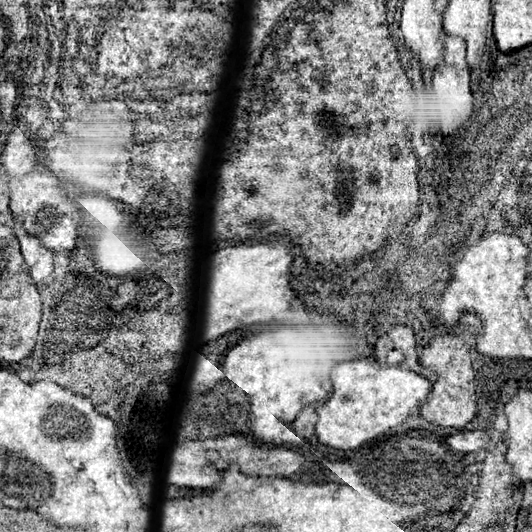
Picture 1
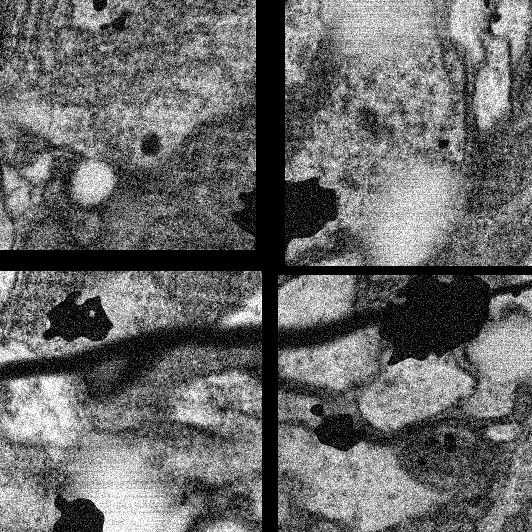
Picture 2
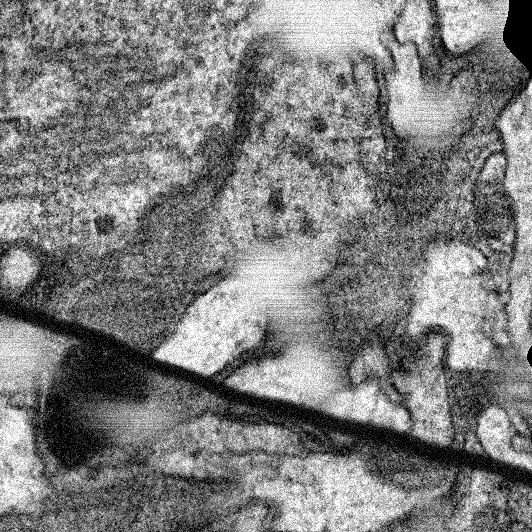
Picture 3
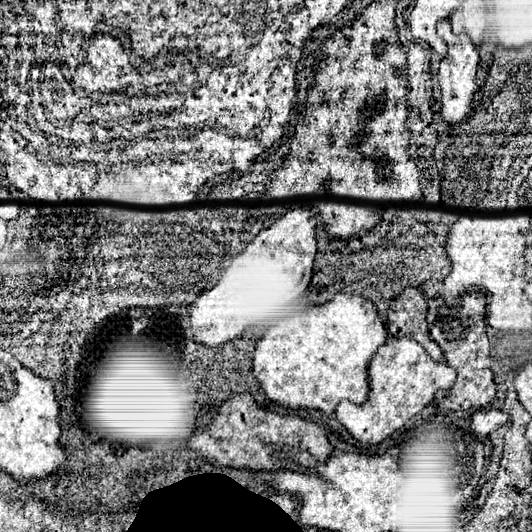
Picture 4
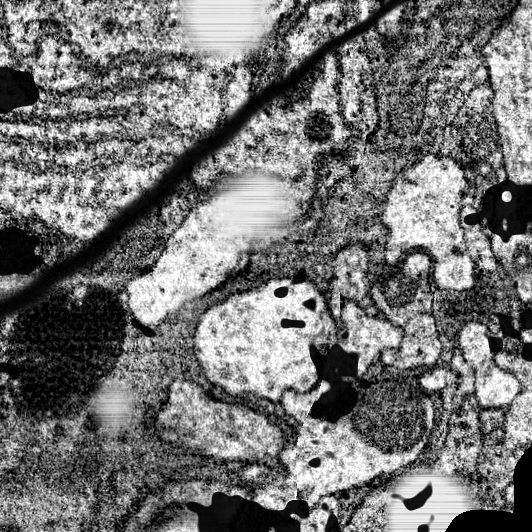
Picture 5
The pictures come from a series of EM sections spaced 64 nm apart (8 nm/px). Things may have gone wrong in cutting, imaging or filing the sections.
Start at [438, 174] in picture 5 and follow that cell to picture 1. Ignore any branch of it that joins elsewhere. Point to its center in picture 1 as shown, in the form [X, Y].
[488, 279]

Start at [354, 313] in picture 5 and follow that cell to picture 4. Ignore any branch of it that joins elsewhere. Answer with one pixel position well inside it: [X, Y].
[403, 381]

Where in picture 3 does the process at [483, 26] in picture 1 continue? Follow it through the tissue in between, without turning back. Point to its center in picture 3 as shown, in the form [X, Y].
[417, 23]

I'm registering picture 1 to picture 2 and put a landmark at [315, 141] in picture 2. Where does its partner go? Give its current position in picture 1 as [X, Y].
[268, 142]

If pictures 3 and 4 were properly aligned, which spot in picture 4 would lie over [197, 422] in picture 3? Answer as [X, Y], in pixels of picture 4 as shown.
[224, 407]

